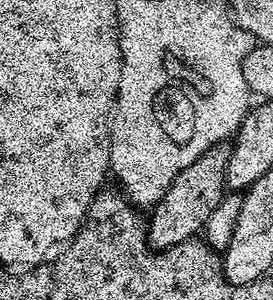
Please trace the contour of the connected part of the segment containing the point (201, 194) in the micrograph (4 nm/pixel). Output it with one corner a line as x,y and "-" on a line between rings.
224,145
213,146
171,180
171,188
163,192
157,205
152,207
150,214
153,215
147,218
147,237
152,249
158,251
178,246
196,239
204,231
211,212
219,208
219,200
227,192
225,165
228,159
229,151

